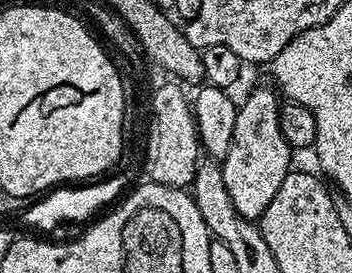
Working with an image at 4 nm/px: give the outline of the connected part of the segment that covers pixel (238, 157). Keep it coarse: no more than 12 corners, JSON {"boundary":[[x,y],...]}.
{"boundary":[[276,90],[241,101],[221,162],[241,216],[263,216],[293,169]]}

